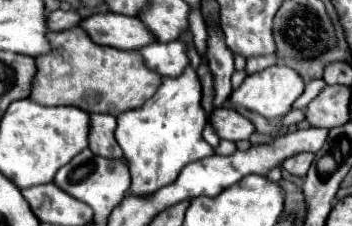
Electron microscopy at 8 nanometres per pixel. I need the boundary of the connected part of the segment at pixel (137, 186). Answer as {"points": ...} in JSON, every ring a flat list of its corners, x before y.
{"points":[[187,67,175,79,165,77,157,93,139,109,117,115,115,139,131,169,131,195,151,195,171,185,187,163,213,155,213,147,201,137,205,123,207,113,201,107,201,83,193,67]]}

